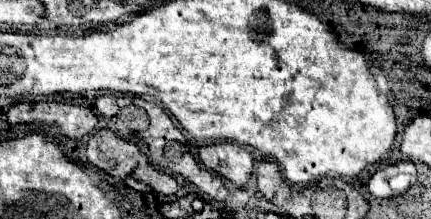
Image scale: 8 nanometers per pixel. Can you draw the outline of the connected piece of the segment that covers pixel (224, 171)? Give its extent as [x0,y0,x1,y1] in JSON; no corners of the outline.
[198,144,254,186]

